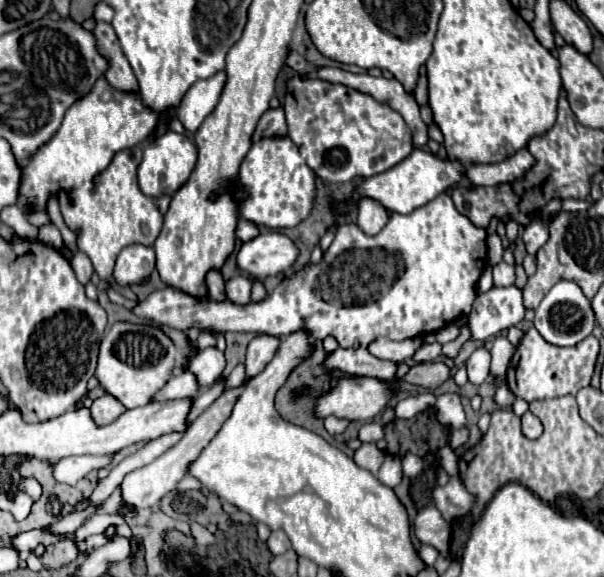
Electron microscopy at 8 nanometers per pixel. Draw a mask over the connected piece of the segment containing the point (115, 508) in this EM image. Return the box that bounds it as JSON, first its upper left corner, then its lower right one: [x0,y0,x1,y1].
[97,488,133,514]

